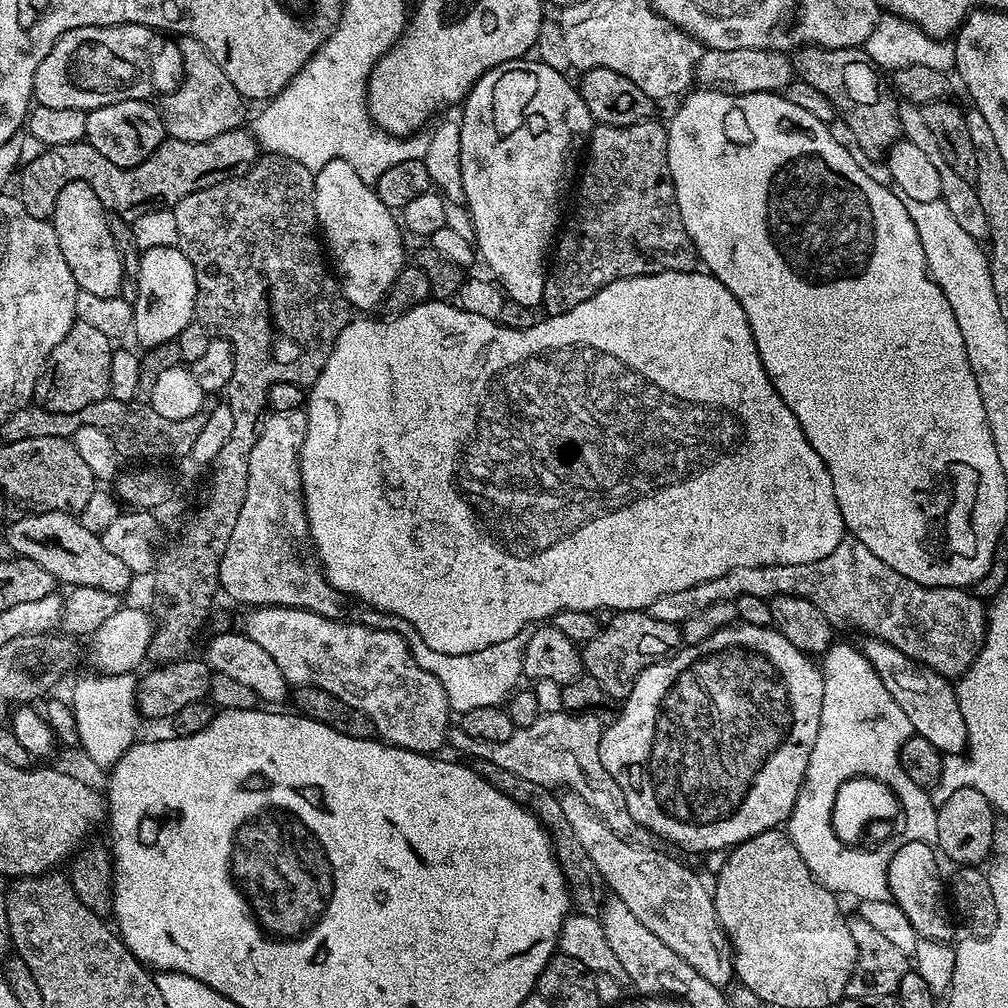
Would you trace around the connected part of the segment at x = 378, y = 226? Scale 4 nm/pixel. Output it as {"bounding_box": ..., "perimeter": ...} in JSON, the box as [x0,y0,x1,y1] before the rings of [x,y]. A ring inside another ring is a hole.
{"bounding_box":[314,160,406,308],"perimeter":[[[331,160],[326,166],[315,169],[316,185],[314,186],[314,210],[316,223],[322,233],[323,243],[330,253],[335,275],[340,281],[340,289],[344,292],[349,305],[356,308],[376,308],[385,303],[386,297],[392,291],[398,274],[406,267],[404,260],[404,236],[402,224],[394,217],[393,209],[387,208],[378,198],[375,187],[362,178],[358,178],[358,170],[345,160]]]}

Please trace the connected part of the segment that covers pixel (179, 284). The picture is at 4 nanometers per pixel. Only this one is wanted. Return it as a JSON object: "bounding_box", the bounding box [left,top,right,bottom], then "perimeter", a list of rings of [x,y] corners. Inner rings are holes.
{"bounding_box":[132,246,196,350],"perimeter":[[[158,246],[157,248],[143,249],[140,258],[140,269],[136,275],[138,278],[138,295],[132,309],[132,328],[136,340],[141,344],[141,349],[147,350],[159,344],[170,344],[175,341],[182,330],[196,316],[196,279],[194,278],[194,266],[190,266],[190,258],[182,254],[178,246]]]}

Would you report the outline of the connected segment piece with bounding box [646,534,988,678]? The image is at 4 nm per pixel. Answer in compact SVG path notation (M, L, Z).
M848 534L845 535L842 542L838 542L838 546L834 546L834 550L830 550L830 554L826 554L826 558L818 558L818 562L806 562L805 564L775 564L774 566L738 566L734 570L726 570L726 574L722 574L718 578L710 578L701 584L690 586L686 590L674 590L674 594L662 594L662 598L654 598L654 602L648 605L646 611L654 618L658 618L658 622L670 622L677 626L683 626L690 617L698 614L702 610L706 610L710 606L714 606L714 602L726 602L727 600L735 601L740 596L746 594L754 594L754 598L762 598L763 600L771 600L774 596L797 596L798 598L806 598L810 602L814 602L814 606L818 606L818 610L822 610L822 614L826 614L826 618L830 618L830 622L834 626L848 623L850 627L857 628L860 632L865 632L865 637L881 640L890 646L894 646L894 650L900 650L902 654L906 654L911 660L917 660L920 664L926 665L928 668L934 669L938 674L949 678L959 678L972 664L978 651L978 646L983 644L984 635L988 629L988 613L986 604L983 599L977 598L971 591L962 588L927 588L918 582L914 582L910 578L906 578L902 574L898 574L898 570L890 570L890 566L886 566L886 562L882 562L882 558L878 558L878 554L870 554L870 550L866 550L866 546L862 546L862 542L858 537Z

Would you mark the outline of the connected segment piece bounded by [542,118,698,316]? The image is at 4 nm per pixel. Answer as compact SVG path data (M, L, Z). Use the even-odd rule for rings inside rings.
M656 118L643 120L630 126L596 124L593 127L592 135L587 137L588 161L584 164L584 173L580 176L580 189L576 192L576 213L573 214L572 221L569 222L568 226L566 224L564 228L564 231L566 230L566 248L562 249L557 255L556 253L553 255L549 272L544 278L544 303L542 308L543 311L546 310L545 313L548 316L566 314L570 310L574 310L574 306L586 302L598 290L602 290L615 280L625 280L631 276L649 276L659 272L690 272L697 267L696 248L692 244L690 234L686 234L686 226L682 222L682 214L678 210L676 191L668 165L668 129L663 123L659 124L658 120Z

